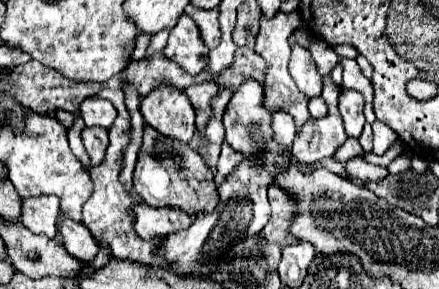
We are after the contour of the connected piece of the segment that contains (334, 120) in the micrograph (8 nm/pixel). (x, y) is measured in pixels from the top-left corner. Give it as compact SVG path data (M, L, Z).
M331 77L323 79L321 97L328 106L327 115L323 119L307 121L293 141L293 155L301 163L315 163L319 159L333 157L347 139L338 110L339 87Z

